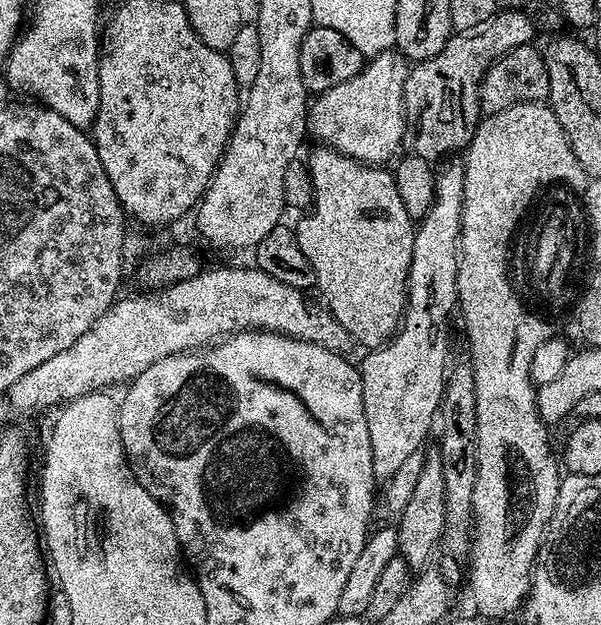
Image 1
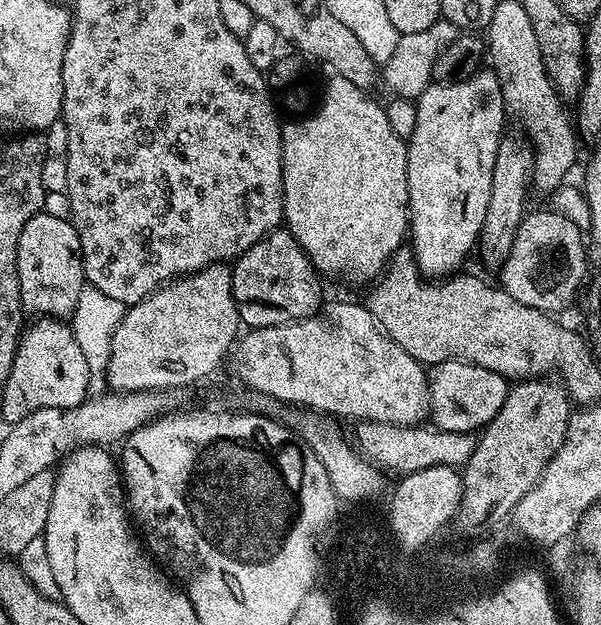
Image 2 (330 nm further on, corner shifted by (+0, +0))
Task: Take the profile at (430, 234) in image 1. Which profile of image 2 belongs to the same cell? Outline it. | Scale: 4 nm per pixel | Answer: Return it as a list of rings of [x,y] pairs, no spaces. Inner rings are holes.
[[[480,70],[475,76],[466,76],[462,80],[429,84],[415,105],[414,134],[406,140],[410,251],[425,277],[444,278],[455,273],[459,269],[456,267],[467,258],[468,251],[477,247],[480,231],[486,222],[490,182],[494,178],[494,158],[506,132],[504,99],[496,75],[490,70]]]

